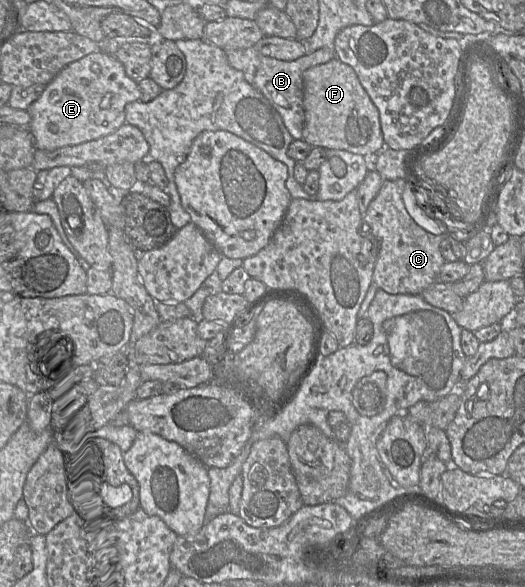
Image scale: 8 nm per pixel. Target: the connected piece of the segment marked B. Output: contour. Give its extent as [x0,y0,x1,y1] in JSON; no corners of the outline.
[224,47,335,140]

